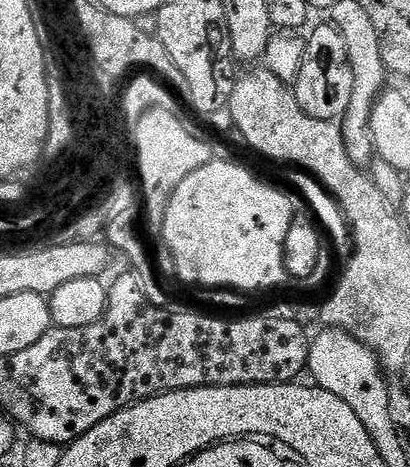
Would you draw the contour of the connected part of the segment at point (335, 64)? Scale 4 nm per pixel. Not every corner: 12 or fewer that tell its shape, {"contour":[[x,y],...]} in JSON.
{"contour":[[331,22],[306,35],[294,84],[315,119],[343,120],[354,93],[346,41]]}

